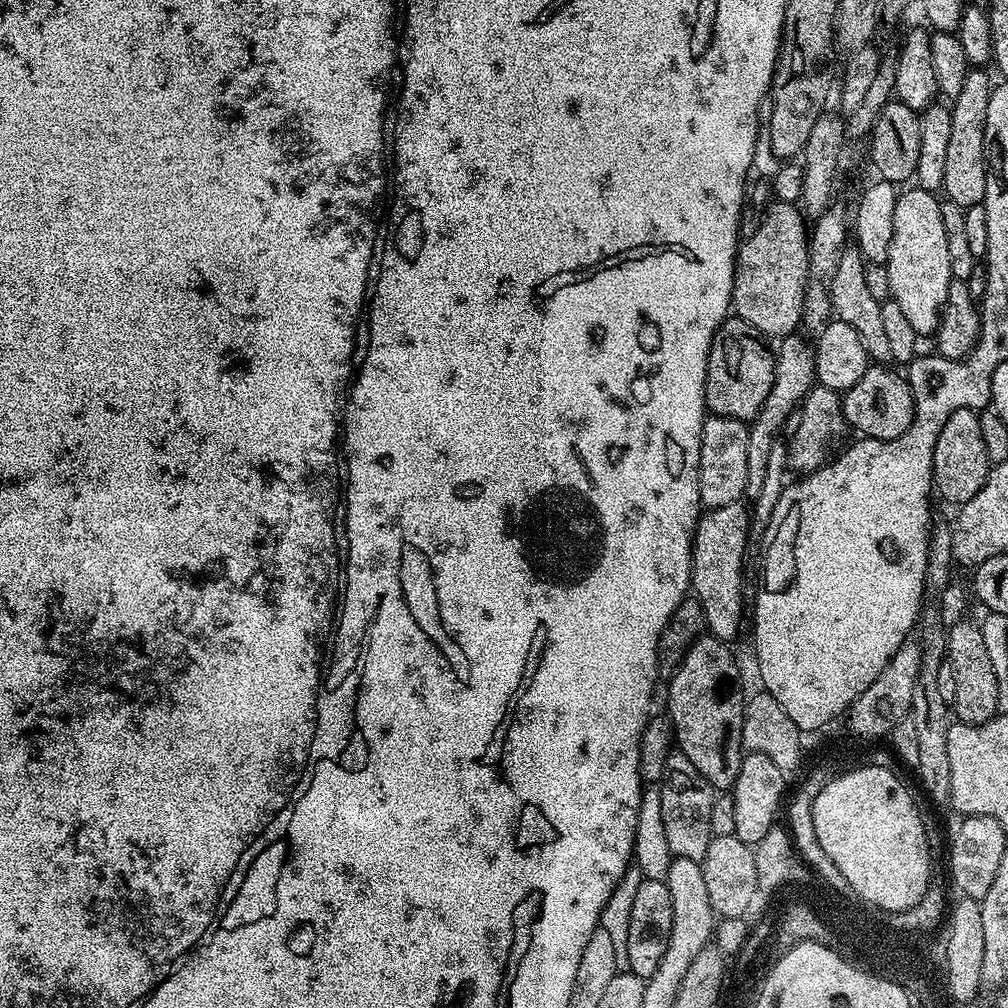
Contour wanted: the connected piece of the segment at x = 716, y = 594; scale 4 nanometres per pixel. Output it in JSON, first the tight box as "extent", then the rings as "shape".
{"extent":[691,502,748,642],"shape":[[[730,502],[730,506],[718,506],[717,508],[709,508],[701,515],[699,522],[696,523],[696,537],[692,540],[692,583],[691,591],[694,593],[695,599],[700,601],[702,610],[704,611],[704,622],[707,631],[715,636],[717,640],[732,642],[732,639],[740,632],[740,623],[745,623],[746,612],[744,616],[744,551],[748,548],[748,512],[744,509],[745,505],[741,502]]]}

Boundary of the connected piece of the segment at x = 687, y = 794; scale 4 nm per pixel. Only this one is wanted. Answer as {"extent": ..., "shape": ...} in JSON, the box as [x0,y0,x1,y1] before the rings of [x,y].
{"extent":[658,750,714,862],"shape":[[[673,750],[666,758],[664,777],[658,782],[661,794],[662,825],[666,832],[669,850],[675,858],[690,858],[697,862],[704,859],[706,846],[712,841],[710,830],[710,806],[714,789],[690,763],[690,758],[679,750]]]}

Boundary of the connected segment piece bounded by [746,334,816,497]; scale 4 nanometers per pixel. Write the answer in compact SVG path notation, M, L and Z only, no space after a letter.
M800 334L785 336L779 341L780 352L775 353L776 373L770 394L766 394L766 402L762 402L762 410L756 419L751 421L746 442L746 478L748 479L749 497L756 496L764 488L768 480L768 467L772 464L772 451L776 448L776 435L781 435L786 418L799 409L805 396L812 391L816 379L814 366L814 348L800 337Z

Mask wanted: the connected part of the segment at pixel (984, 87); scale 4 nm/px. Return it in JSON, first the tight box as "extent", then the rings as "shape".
{"extent":[942,70,993,210],"shape":[[[969,70],[962,90],[951,101],[950,143],[946,149],[946,178],[942,189],[960,210],[983,204],[988,181],[988,162],[984,154],[984,131],[986,130],[986,110],[990,102],[993,85],[988,84],[984,70]]]}

